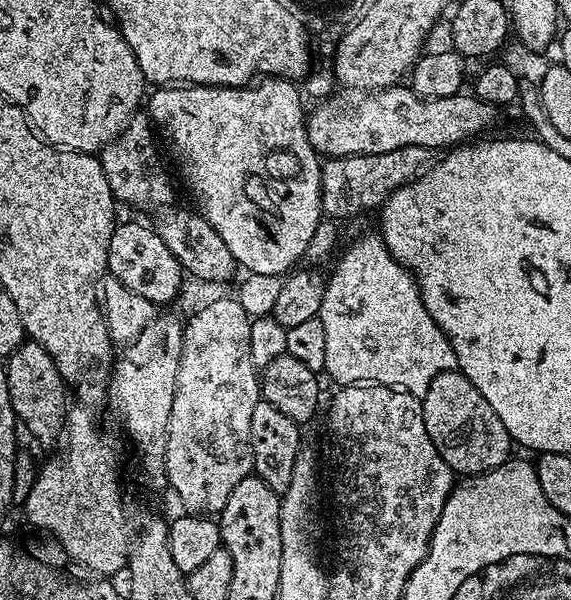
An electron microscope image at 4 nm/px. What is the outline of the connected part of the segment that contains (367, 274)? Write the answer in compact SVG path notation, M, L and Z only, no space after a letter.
M379 234L364 235L345 249L332 276L327 276L318 318L322 321L322 329L326 329L324 371L336 385L381 383L384 387L398 387L401 391L422 397L438 373L457 370L454 349L446 333L442 333L434 317L430 317L415 277L408 268L392 258Z

